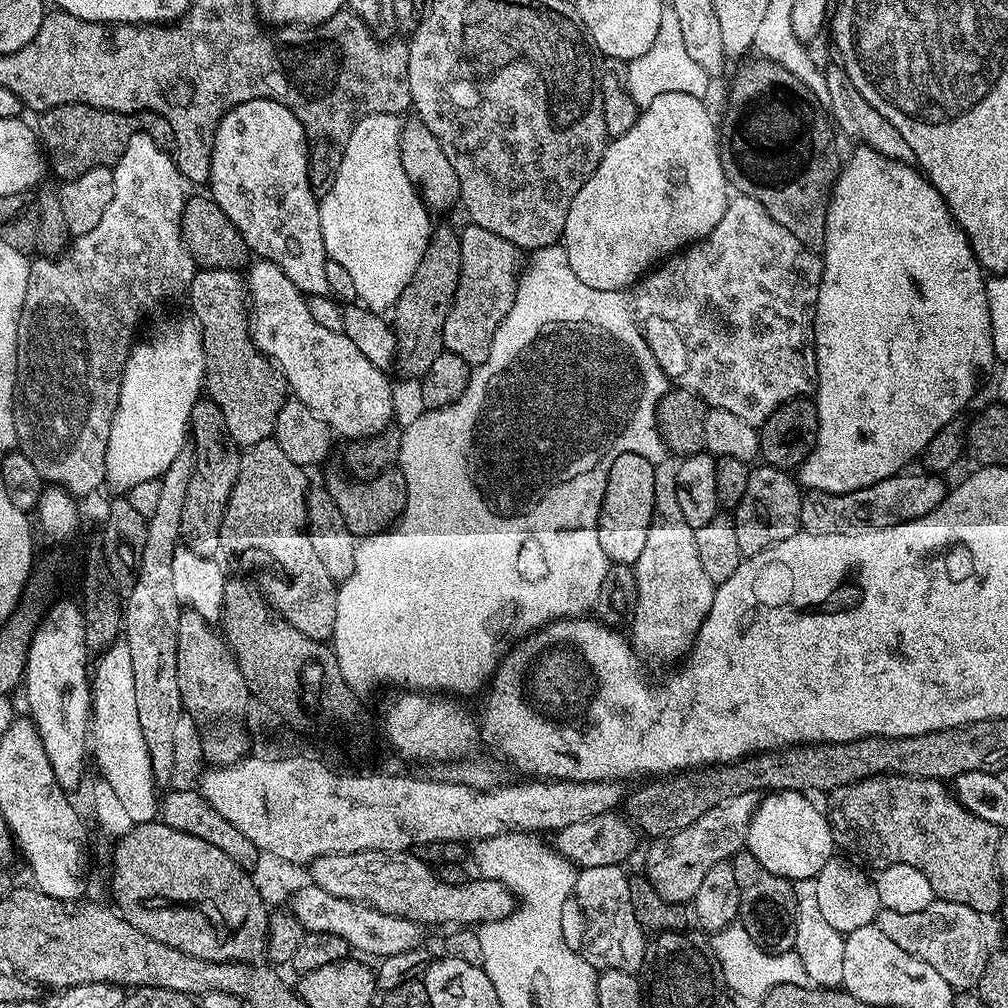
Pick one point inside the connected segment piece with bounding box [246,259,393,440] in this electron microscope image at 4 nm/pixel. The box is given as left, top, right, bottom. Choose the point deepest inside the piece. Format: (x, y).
(322, 368)

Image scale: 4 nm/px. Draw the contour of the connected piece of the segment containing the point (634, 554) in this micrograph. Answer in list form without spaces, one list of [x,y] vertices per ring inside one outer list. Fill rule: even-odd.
[[[618,454],[614,466],[610,466],[610,478],[606,478],[606,494],[602,498],[602,510],[598,518],[598,543],[606,550],[609,561],[614,564],[635,565],[642,549],[646,547],[646,533],[654,514],[654,470],[656,464],[642,458],[642,454]]]

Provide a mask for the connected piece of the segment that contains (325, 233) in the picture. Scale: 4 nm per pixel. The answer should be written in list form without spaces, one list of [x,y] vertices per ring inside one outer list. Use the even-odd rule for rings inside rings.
[[[370,114],[362,118],[362,122],[354,126],[350,142],[346,142],[344,157],[336,171],[335,180],[320,200],[322,242],[326,242],[328,259],[338,262],[338,266],[342,266],[346,274],[350,274],[356,300],[363,307],[381,314],[387,313],[387,308],[389,311],[395,305],[396,299],[410,282],[414,270],[418,270],[418,262],[422,262],[422,254],[434,227],[433,221],[428,221],[429,209],[424,207],[420,193],[402,168],[401,127],[401,117],[394,114]]]

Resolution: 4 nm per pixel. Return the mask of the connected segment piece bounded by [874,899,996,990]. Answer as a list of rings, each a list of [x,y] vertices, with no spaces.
[[[935,899],[926,910],[918,910],[918,914],[881,911],[874,923],[890,942],[898,942],[902,950],[934,966],[953,990],[972,990],[979,985],[982,970],[986,970],[986,962],[994,951],[996,928],[988,920],[991,919],[985,913],[962,906],[962,902]]]

